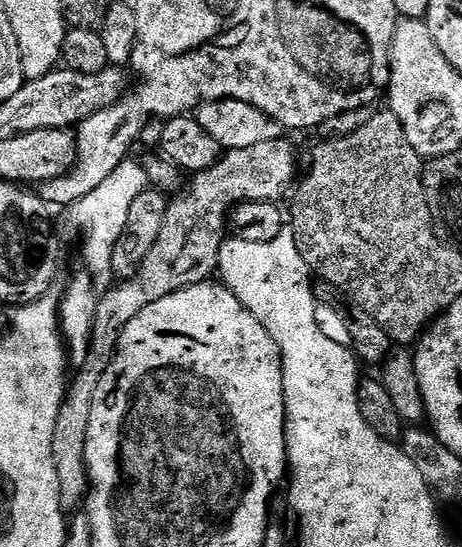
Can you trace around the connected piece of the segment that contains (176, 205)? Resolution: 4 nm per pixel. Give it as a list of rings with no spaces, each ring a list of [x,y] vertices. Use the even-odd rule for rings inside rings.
[[[287,139],[230,149],[211,169],[195,174],[191,180],[186,193],[181,192],[169,200],[158,243],[150,247],[150,255],[142,259],[136,274],[113,284],[97,302],[88,354],[84,364],[75,370],[71,378],[64,402],[58,411],[58,423],[54,427],[52,454],[54,467],[58,467],[60,506],[65,511],[79,510],[90,493],[86,463],[86,431],[90,427],[90,411],[94,411],[94,395],[98,395],[98,383],[102,383],[102,375],[106,375],[112,360],[116,358],[126,323],[130,323],[138,311],[146,311],[150,303],[166,299],[166,295],[174,295],[179,289],[188,289],[191,285],[205,284],[211,278],[208,276],[217,272],[218,265],[214,258],[226,240],[225,234],[220,234],[216,229],[223,225],[225,228],[226,218],[244,201],[283,202],[283,197],[289,196],[290,190],[298,181],[296,153]]]

